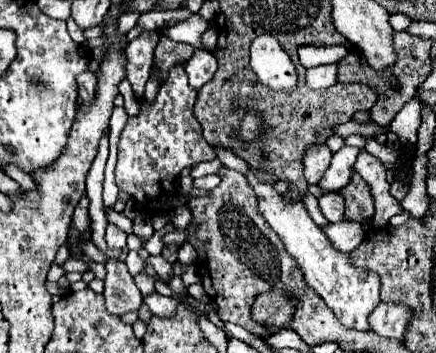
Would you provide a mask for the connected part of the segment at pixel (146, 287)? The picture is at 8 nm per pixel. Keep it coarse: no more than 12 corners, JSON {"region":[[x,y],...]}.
{"region":[[144,271],[134,277],[144,297],[156,291],[154,277]]}

